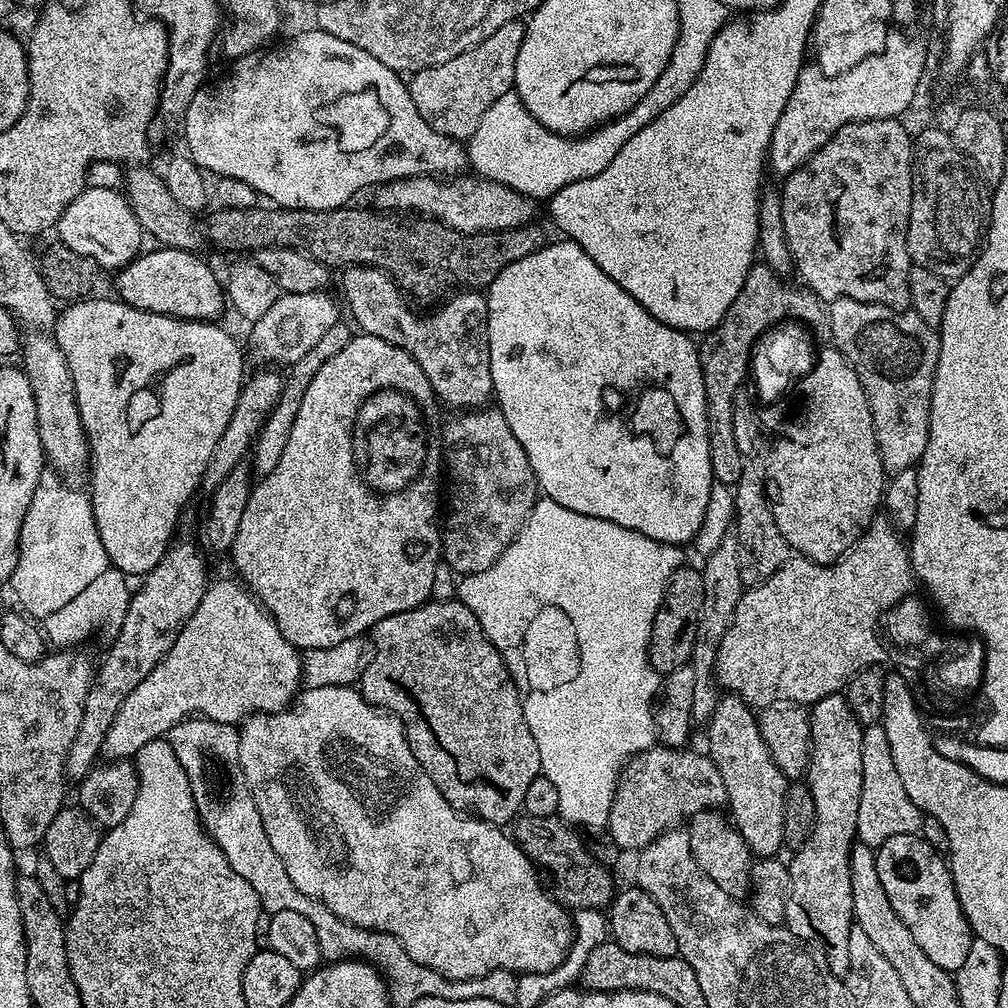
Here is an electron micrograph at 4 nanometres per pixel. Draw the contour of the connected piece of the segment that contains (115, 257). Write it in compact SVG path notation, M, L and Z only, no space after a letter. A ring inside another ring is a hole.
M85 187L83 192L66 206L60 223L54 229L58 234L59 243L70 246L74 254L82 254L94 258L94 262L100 265L101 269L119 270L124 265L131 263L142 252L140 243L146 240L138 218L132 213L131 206L127 199L117 190L102 190L101 188ZM124 240L124 249L121 252L111 252L108 243L116 244Z

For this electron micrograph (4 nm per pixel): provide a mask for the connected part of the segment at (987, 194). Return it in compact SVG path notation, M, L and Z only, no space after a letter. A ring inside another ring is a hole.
M941 128L923 130L912 142L912 201L906 246L915 267L934 270L942 279L955 282L972 269L986 243L988 225L992 223L992 192L966 154L954 146L951 131L943 132Z

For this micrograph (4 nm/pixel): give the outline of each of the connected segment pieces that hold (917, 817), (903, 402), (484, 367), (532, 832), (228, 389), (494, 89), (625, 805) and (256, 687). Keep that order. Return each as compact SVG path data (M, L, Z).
M883 723L869 724L862 734L862 798L858 802L858 826L856 834L859 843L869 844L877 849L886 842L886 838L894 838L898 834L915 833L922 823L919 806L906 794L906 786L902 786L902 778L898 778L898 766L894 766L894 758L890 754L890 742L886 738Z
M838 298L827 305L832 344L854 366L870 406L878 454L889 477L916 468L930 430L932 383L936 377L940 333L911 310L899 312L881 304Z
M354 264L345 269L343 269L342 275L344 276L340 280L340 284L344 287L344 300L343 303L346 305L346 312L352 316L368 316L376 308L376 300L380 300L383 296L388 296L389 304L388 308L390 311L396 315L396 320L380 320L376 321L374 317L368 316L364 321L361 322L359 331L365 336L373 336L374 338L382 338L382 342L390 342L390 346L395 348L401 348L406 350L406 354L410 354L410 358L414 358L414 362L418 362L418 366L422 366L422 374L426 374L426 378L430 382L430 386L436 391L436 399L441 403L449 404L452 408L464 408L460 410L476 410L484 404L487 400L491 401L493 399L494 393L492 390L492 375L490 374L490 342L488 341L488 297L483 291L480 290L460 290L456 296L452 297L446 304L442 305L441 308L436 308L433 310L432 314L428 316L419 316L416 312L411 312L408 309L408 304L404 299L406 299L405 293L401 291L398 287L397 281L392 278L388 273L381 272L379 268L370 268L367 264Z
M521 815L514 824L516 844L532 859L537 869L544 871L545 868L548 871L548 876L552 879L551 895L561 904L572 910L607 909L618 892L618 885L612 881L611 874L592 857L591 850L580 841L581 833L573 825L561 820L559 815L551 815Z
M85 298L67 305L68 308L59 313L54 325L56 344L64 351L66 362L70 366L70 374L74 378L74 390L78 410L82 418L84 433L88 435L88 451L90 453L90 473L92 472L92 488L90 499L94 522L98 526L98 534L102 538L102 546L108 555L111 567L123 572L128 578L143 578L150 569L158 566L164 553L170 547L173 539L172 530L180 518L188 499L197 495L200 479L214 454L214 446L218 446L218 438L222 438L222 430L230 422L230 414L234 414L234 406L238 402L238 394L244 387L246 371L244 372L245 353L242 344L235 340L219 323L206 320L183 320L174 316L163 316L160 313L147 312L125 304L119 298L113 300L96 300Z
M523 19L506 22L506 26L494 30L490 38L450 58L450 62L411 73L407 81L408 93L410 98L414 98L418 114L422 114L422 118L426 118L426 122L430 122L438 134L467 142L474 130L478 130L482 114L486 114L486 110L490 110L490 106L494 106L502 94L513 91L516 83L514 66L518 62L518 50L522 46L525 27Z
M653 746L633 756L621 768L606 825L606 832L612 835L618 847L625 848L631 854L639 853L669 828L679 825L683 816L691 818L704 809L716 810L727 805L726 786L712 757L703 751L680 751L684 750L672 746Z
M220 580L217 584L216 581L209 583L208 589L204 591L202 602L198 602L198 610L194 610L194 614L188 619L186 626L182 626L172 649L164 655L162 662L158 662L158 666L154 666L154 670L150 670L150 674L146 674L146 678L142 678L142 682L138 682L138 686L134 686L134 690L130 690L130 698L126 698L126 702L122 702L118 715L114 718L114 723L106 734L106 742L102 753L103 759L105 761L127 760L135 757L136 752L142 750L142 746L146 746L146 742L161 739L162 733L167 734L171 728L178 726L178 722L189 718L203 718L214 722L222 722L223 724L239 725L247 720L249 716L256 715L257 712L281 712L282 709L288 707L297 699L298 693L301 691L300 658L301 653L293 644L286 642L286 638L278 630L278 626L272 620L272 615L268 613L267 608L243 583L237 582L235 584L232 580Z

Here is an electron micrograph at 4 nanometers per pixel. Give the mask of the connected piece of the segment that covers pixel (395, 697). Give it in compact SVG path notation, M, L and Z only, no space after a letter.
M433 598L426 604L420 604L414 610L406 610L402 614L390 614L390 618L382 618L382 622L378 622L370 629L371 636L371 656L365 663L358 681L360 695L368 703L375 704L376 707L384 709L385 712L392 713L402 722L406 742L410 746L414 758L418 758L422 770L426 770L426 774L430 774L434 786L438 786L438 790L446 798L446 802L450 802L452 808L455 808L457 812L471 814L497 826L507 825L507 820L509 822L515 821L521 811L519 808L523 806L524 799L527 798L528 791L532 788L532 783L535 782L536 776L538 780L541 775L538 742L534 742L534 734L530 734L530 726L526 726L524 702L520 690L517 688L515 680L508 673L508 668L504 665L504 660L498 654L498 650L486 638L478 618L474 618L474 610L470 610L470 606L463 604L459 598L450 600Z

